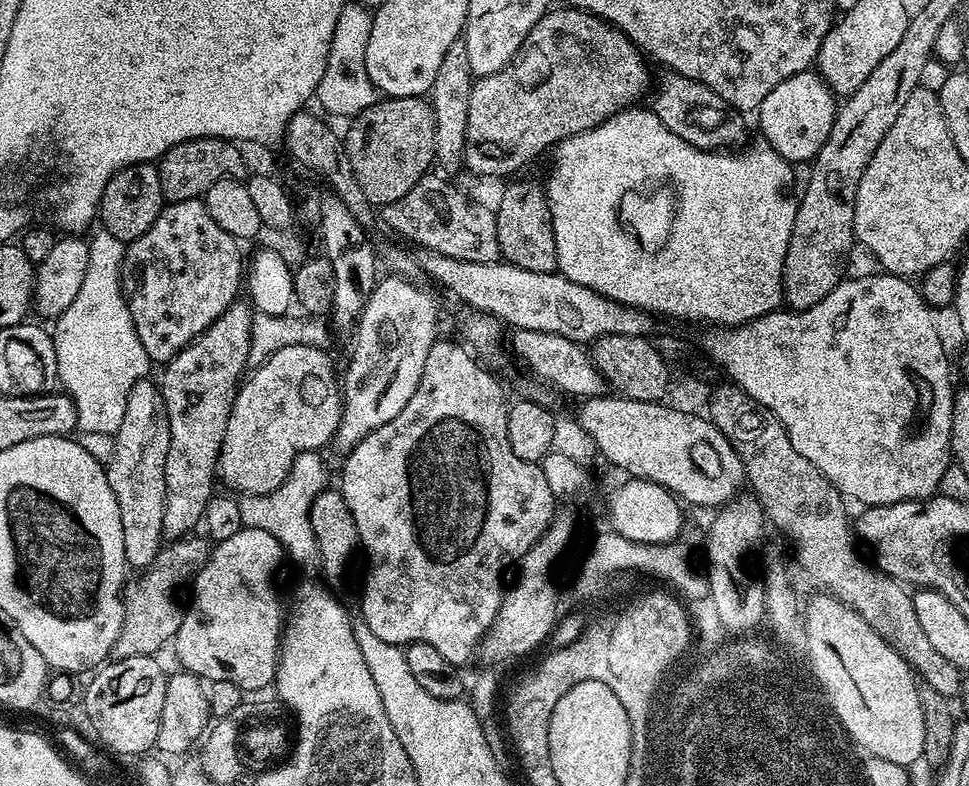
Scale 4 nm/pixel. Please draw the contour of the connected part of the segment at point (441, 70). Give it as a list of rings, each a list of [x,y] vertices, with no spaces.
[[[458,39],[454,46],[450,46],[450,50],[446,50],[446,54],[442,54],[442,62],[438,66],[438,74],[434,74],[430,93],[430,103],[434,110],[435,163],[441,164],[445,173],[461,171],[464,162],[466,118],[470,114],[470,90],[473,83],[466,46],[463,39]]]

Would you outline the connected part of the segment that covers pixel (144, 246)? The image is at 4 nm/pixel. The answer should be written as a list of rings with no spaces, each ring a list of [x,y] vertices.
[[[203,199],[171,201],[160,211],[154,226],[125,247],[124,295],[149,361],[174,359],[231,304],[237,303],[246,272],[240,248],[241,241],[226,234],[210,218]]]

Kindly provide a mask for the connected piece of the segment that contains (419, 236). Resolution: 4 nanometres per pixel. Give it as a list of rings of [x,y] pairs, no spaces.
[[[424,176],[406,194],[402,194],[402,198],[383,205],[385,222],[416,248],[438,250],[438,254],[466,262],[485,264],[500,260],[495,211],[491,207],[487,208],[480,200],[471,200],[462,189],[443,180],[448,178],[440,176]]]

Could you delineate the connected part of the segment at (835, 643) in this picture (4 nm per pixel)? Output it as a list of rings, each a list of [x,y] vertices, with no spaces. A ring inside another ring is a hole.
[[[819,594],[802,608],[802,646],[808,651],[807,667],[816,673],[815,683],[828,699],[831,715],[848,739],[865,748],[867,755],[884,758],[889,762],[912,766],[924,755],[924,731],[922,730],[922,702],[918,677],[899,654],[879,634],[850,610],[841,600],[827,594]]]

